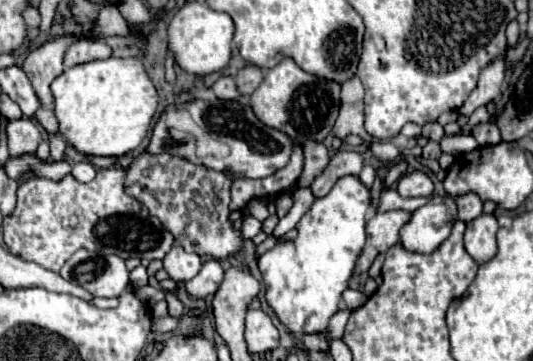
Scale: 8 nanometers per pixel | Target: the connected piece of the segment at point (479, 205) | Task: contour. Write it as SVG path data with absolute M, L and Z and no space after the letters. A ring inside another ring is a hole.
M473 192L457 196L455 204L457 204L457 218L463 222L471 222L473 218L477 218L483 212L483 202Z

